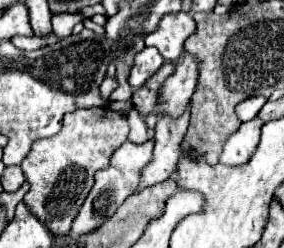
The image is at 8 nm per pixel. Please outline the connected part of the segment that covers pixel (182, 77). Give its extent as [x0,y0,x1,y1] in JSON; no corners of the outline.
[158,53,200,117]

